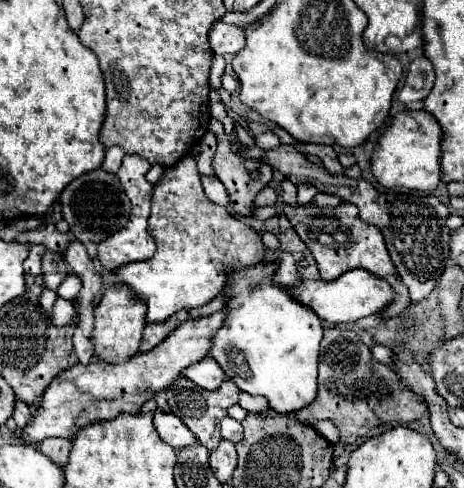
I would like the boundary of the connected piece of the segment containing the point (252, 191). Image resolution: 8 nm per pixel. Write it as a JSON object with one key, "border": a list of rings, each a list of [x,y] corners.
{"border":[[[212,119],[210,129],[218,137],[218,149],[212,157],[212,169],[214,169],[214,175],[224,183],[224,187],[228,191],[230,209],[234,209],[240,215],[252,215],[254,197],[272,179],[273,170],[268,165],[262,165],[258,169],[260,175],[256,179],[252,179],[250,171],[246,171],[246,167],[244,167],[244,157],[230,149],[230,141],[228,141],[222,125]]]}

